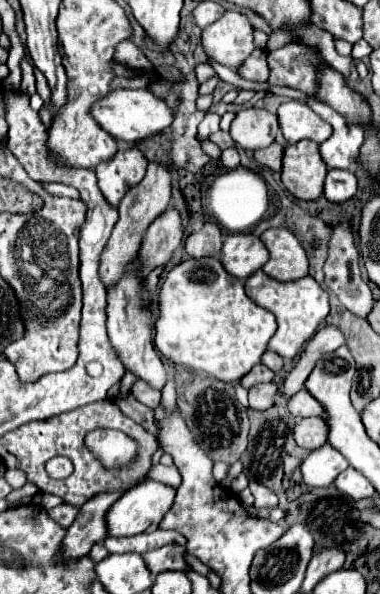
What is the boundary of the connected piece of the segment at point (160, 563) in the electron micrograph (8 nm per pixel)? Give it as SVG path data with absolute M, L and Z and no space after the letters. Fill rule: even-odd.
M177 543L165 545L157 551L143 553L143 559L153 575L163 573L163 571L189 571L191 569L185 561L185 547Z

